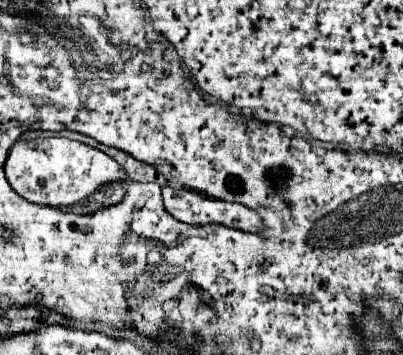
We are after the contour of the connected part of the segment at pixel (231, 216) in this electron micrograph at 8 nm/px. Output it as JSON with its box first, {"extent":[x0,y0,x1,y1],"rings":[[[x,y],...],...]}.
{"extent":[162,183,264,233],"rings":[[[168,183],[166,187],[162,187],[162,203],[164,209],[178,221],[190,223],[190,225],[208,225],[208,223],[220,223],[232,229],[240,229],[240,231],[248,231],[248,233],[262,233],[264,231],[264,221],[260,219],[258,213],[254,213],[252,209],[244,207],[244,205],[236,205],[236,203],[226,203],[226,201],[218,201],[218,199],[208,199],[202,197],[198,193],[192,193],[180,185]]]}

